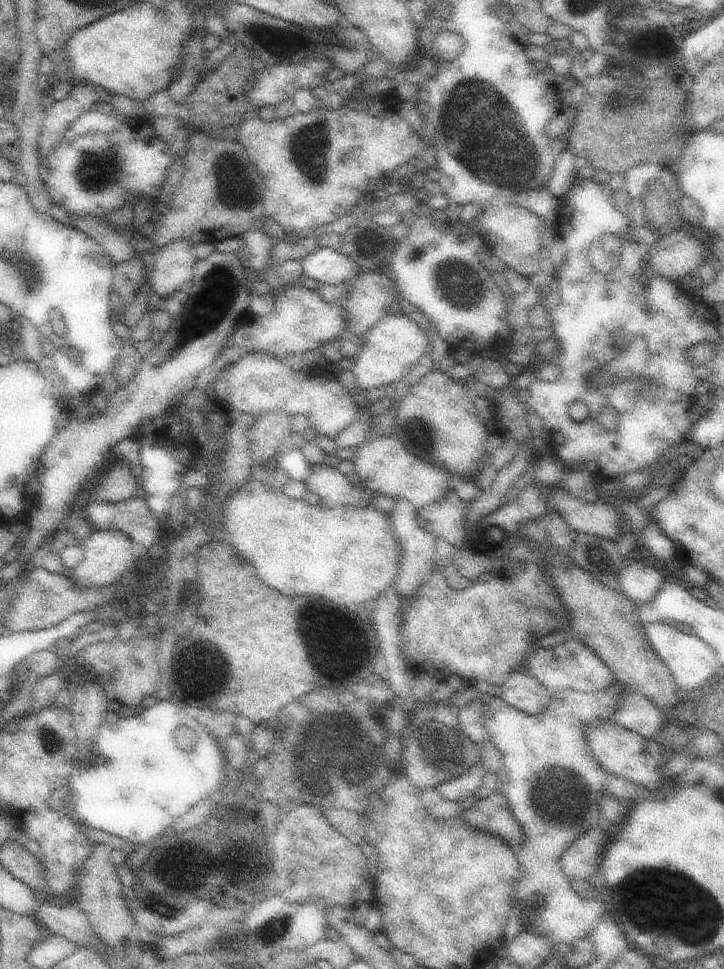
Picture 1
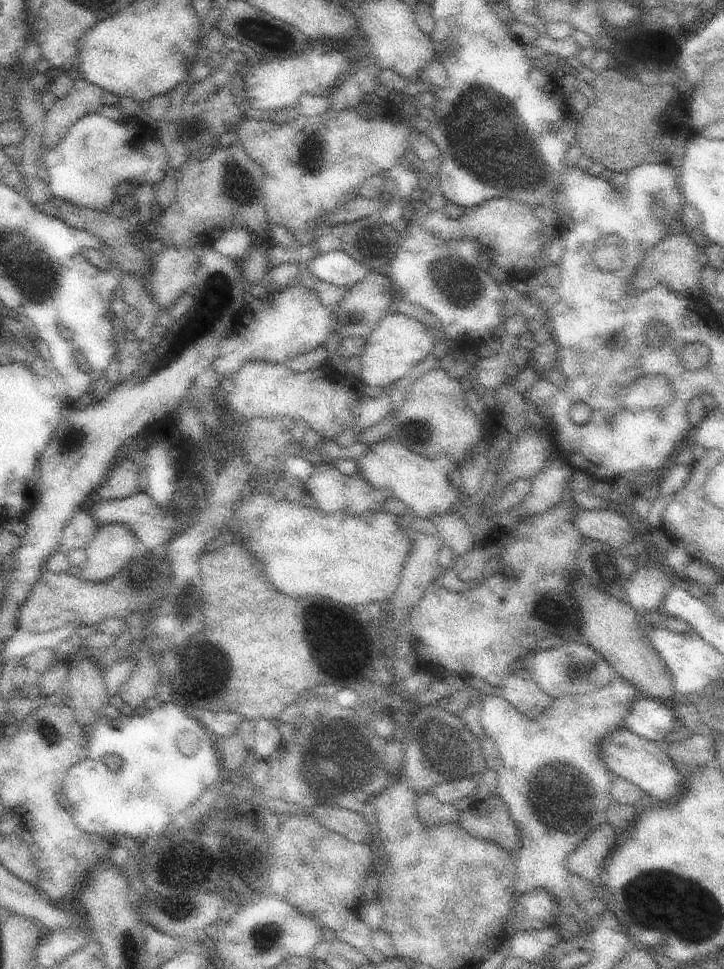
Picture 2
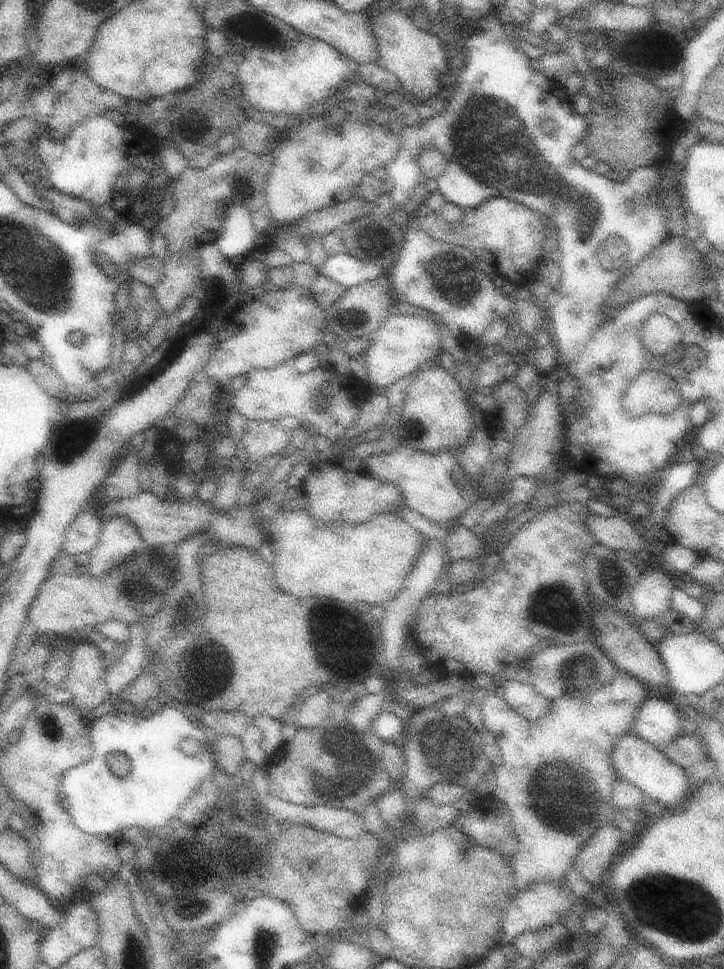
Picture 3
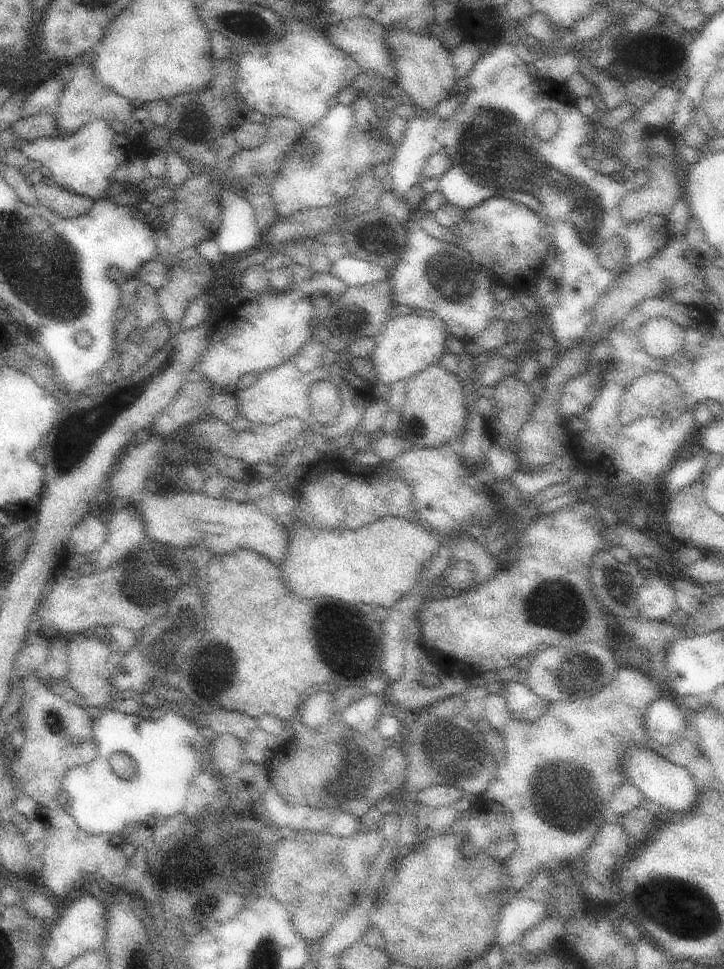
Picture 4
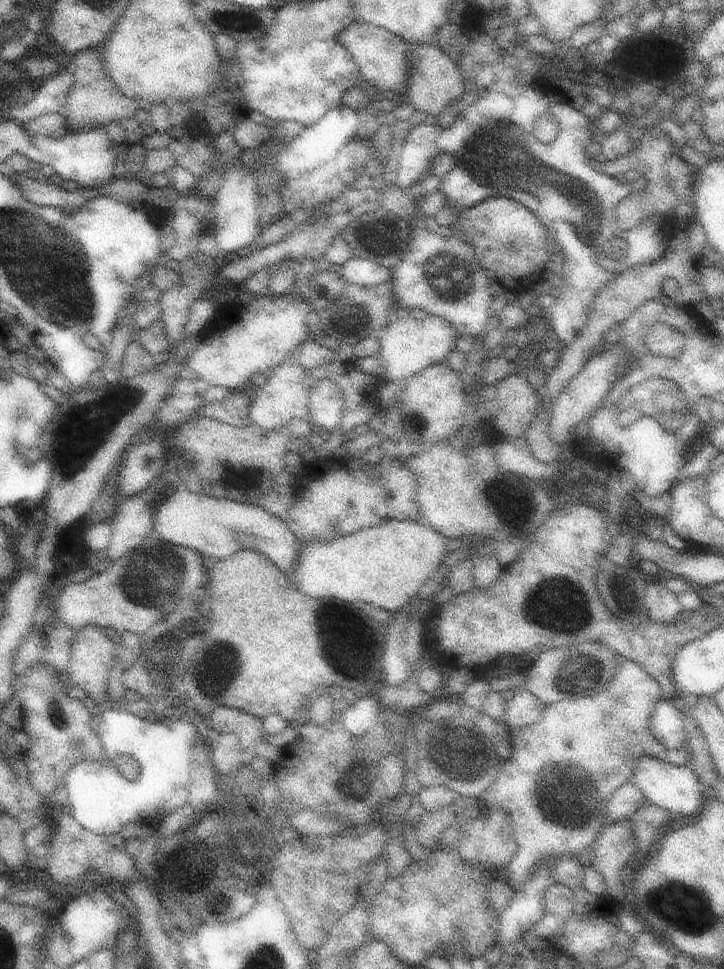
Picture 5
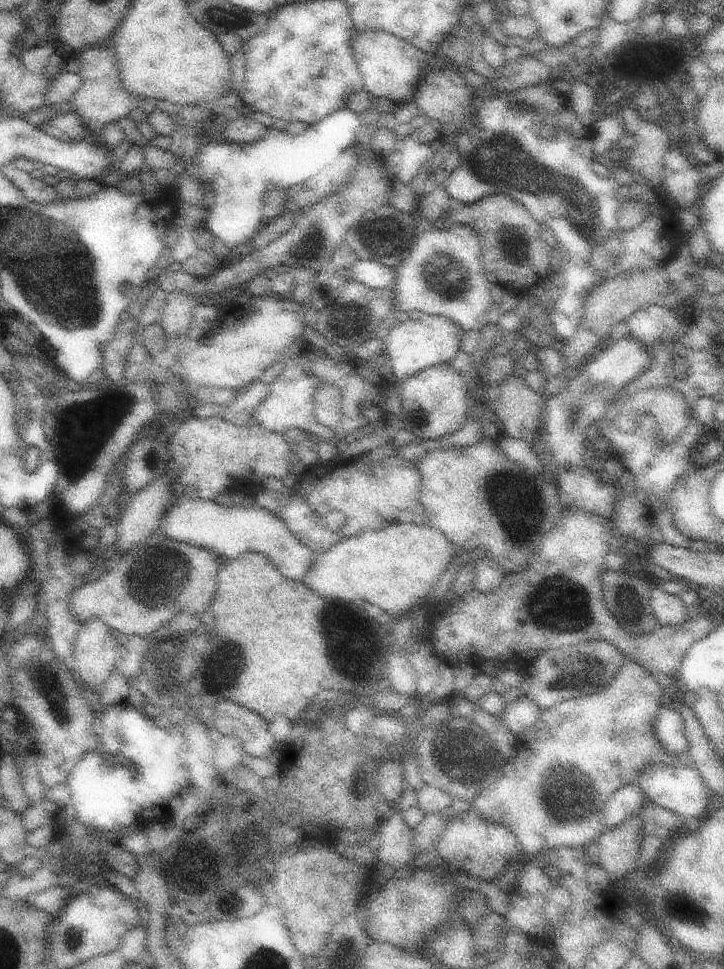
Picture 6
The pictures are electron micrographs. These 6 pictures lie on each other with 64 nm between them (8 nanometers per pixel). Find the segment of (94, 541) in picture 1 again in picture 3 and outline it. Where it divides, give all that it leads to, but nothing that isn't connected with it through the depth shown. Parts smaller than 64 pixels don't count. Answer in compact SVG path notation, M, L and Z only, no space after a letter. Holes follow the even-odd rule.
M113 516L109 520L103 520L101 524L103 532L97 540L97 546L89 552L87 564L87 574L97 578L119 568L129 560L133 550L143 544L139 530L135 528L135 524L131 524L129 518Z

